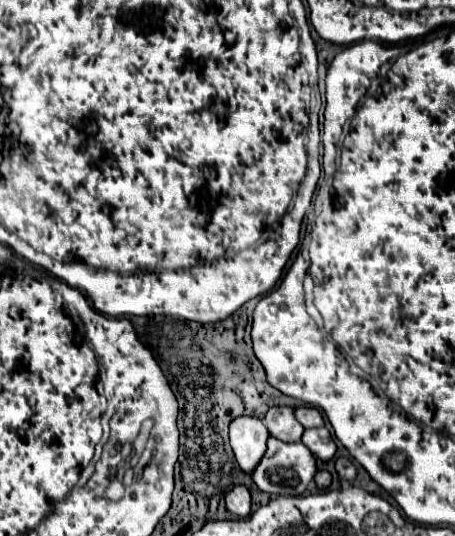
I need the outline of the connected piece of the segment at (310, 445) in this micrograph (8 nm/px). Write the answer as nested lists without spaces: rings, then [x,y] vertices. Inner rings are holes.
[[[325,427],[305,429],[301,443],[313,453],[313,457],[317,457],[321,461],[329,461],[337,451],[337,447],[335,447],[335,443],[333,443],[333,439]]]

